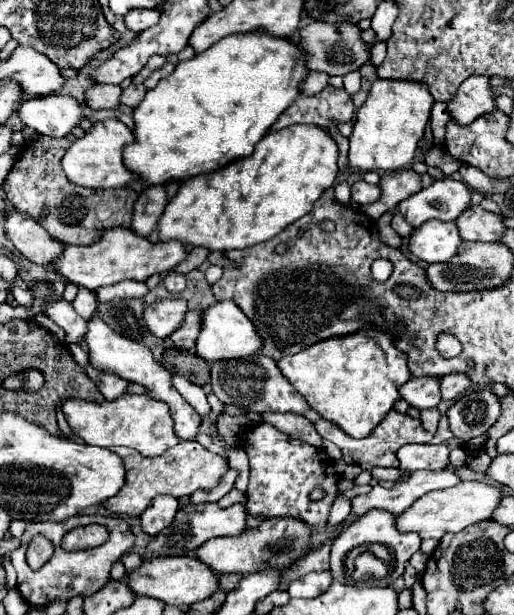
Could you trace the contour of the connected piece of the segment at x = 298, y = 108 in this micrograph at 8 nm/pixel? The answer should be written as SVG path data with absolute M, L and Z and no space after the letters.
M327 85L321 93L307 97L299 95L287 111L271 125L271 131L275 129L285 129L295 123L307 123L307 125L317 125L323 131L329 131L331 123L345 123L355 117L355 107L351 101L351 95L345 89L335 89Z

